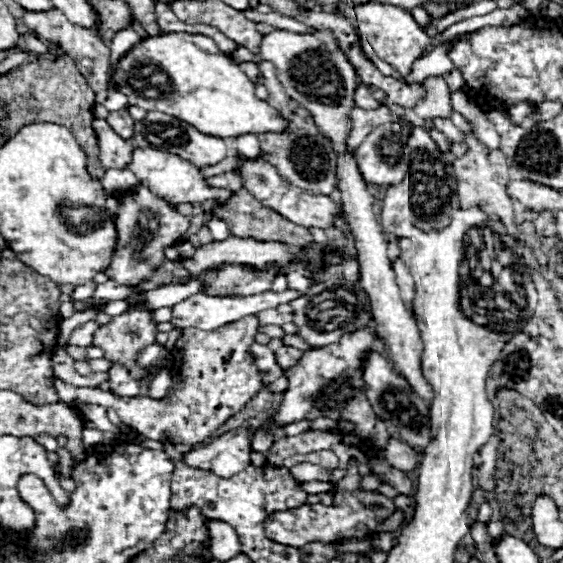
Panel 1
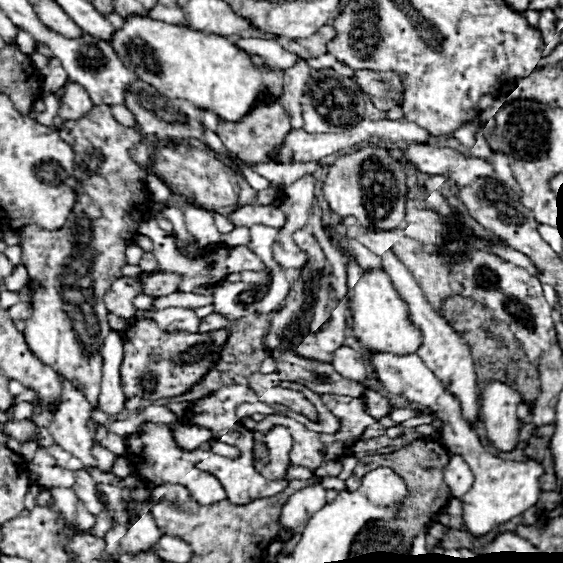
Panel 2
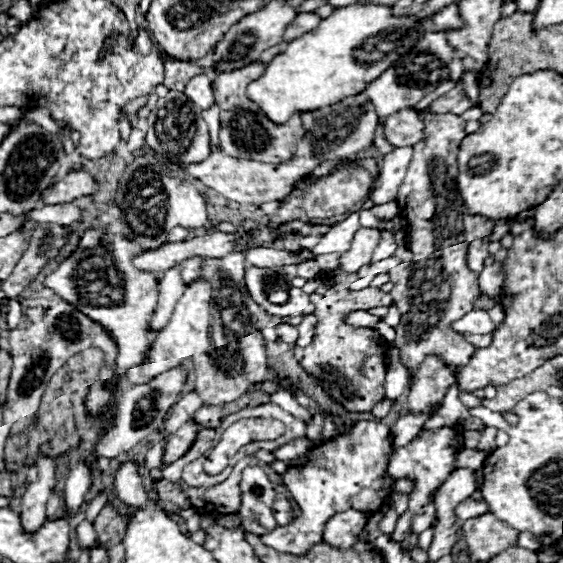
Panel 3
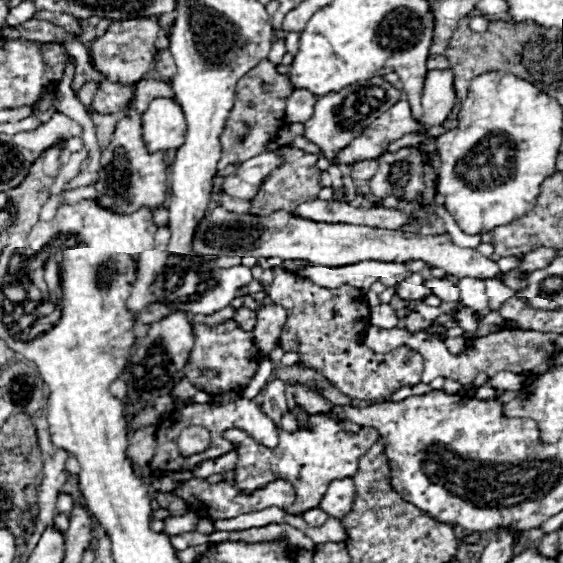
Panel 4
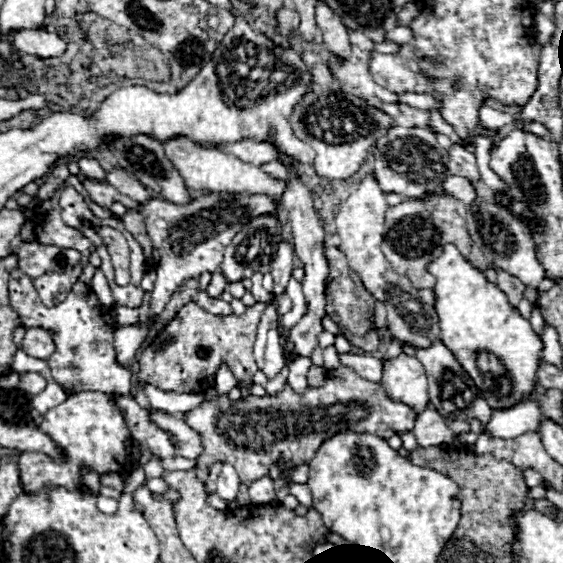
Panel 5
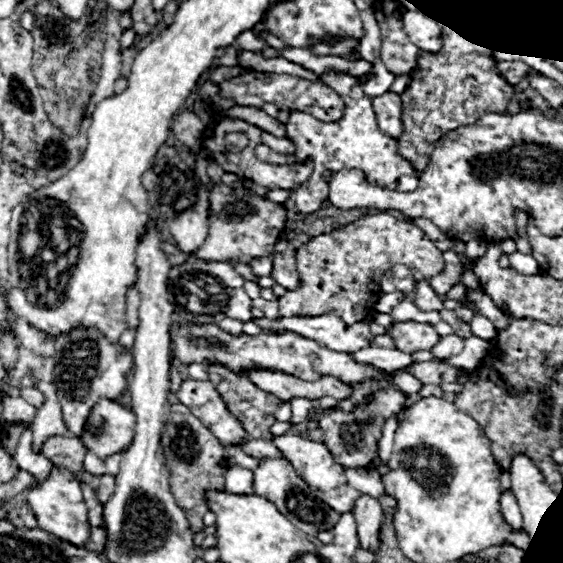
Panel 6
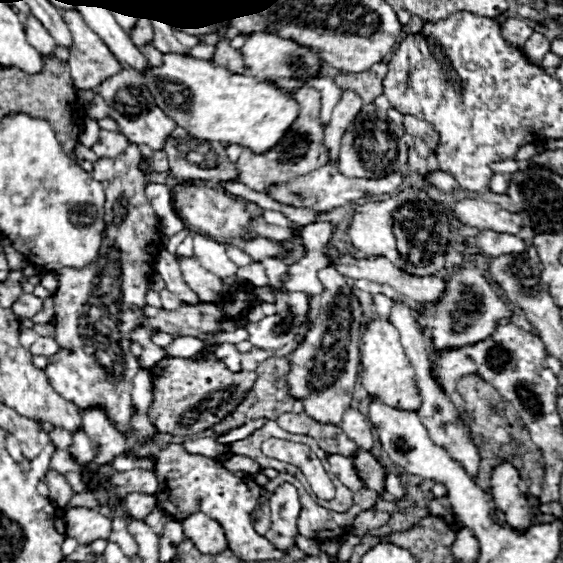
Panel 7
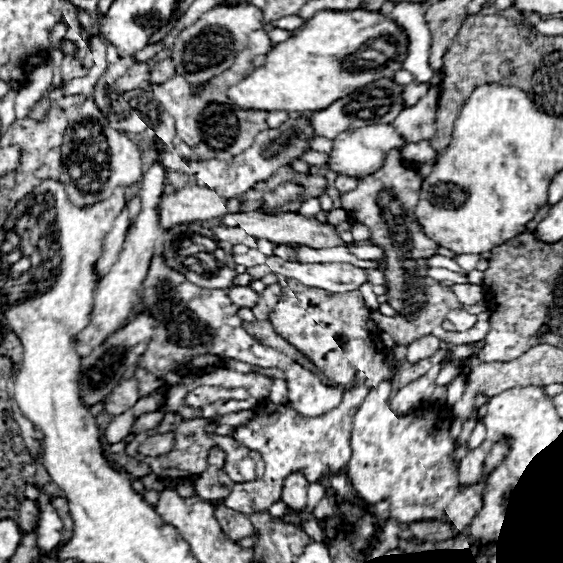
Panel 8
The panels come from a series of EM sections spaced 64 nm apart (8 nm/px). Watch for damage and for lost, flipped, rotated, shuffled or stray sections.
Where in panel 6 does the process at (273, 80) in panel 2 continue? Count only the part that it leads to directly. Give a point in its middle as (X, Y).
(264, 554)

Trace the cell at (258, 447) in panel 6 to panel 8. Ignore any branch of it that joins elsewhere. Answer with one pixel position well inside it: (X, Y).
(314, 158)

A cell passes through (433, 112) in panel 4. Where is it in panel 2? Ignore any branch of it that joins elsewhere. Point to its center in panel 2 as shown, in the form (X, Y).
(76, 103)

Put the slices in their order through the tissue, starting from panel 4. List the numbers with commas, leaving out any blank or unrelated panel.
4, 6, 1, 8, 5, 3, 7, 2

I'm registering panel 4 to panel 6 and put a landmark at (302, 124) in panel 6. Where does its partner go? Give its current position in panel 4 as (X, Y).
(254, 469)

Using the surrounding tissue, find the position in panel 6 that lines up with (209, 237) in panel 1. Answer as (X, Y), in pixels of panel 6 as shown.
(301, 401)

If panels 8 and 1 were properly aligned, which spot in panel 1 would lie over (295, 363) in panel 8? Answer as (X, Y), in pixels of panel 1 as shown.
(240, 428)

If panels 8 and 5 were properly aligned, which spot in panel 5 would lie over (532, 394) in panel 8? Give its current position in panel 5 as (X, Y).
(150, 561)

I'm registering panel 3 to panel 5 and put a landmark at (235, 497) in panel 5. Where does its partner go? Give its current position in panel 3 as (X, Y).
(490, 313)

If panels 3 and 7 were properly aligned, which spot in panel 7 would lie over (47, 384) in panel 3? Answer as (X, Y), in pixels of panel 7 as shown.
(521, 419)

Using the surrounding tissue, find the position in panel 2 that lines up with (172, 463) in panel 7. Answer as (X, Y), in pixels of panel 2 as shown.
(138, 428)

